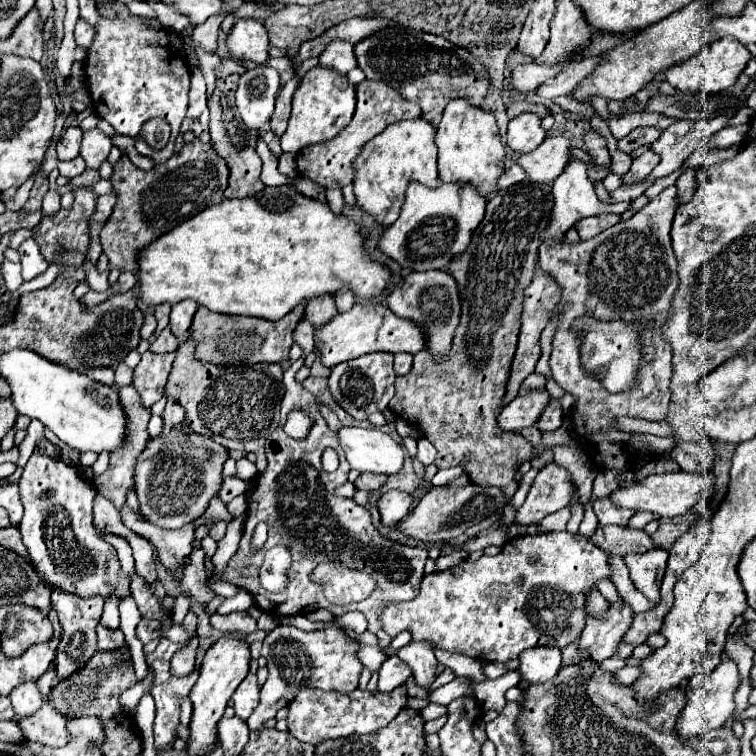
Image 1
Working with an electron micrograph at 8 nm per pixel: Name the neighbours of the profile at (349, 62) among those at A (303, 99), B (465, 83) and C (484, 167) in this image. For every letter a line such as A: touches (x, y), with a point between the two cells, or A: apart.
A: touches (333, 69)
B: touches (355, 55)
C: apart

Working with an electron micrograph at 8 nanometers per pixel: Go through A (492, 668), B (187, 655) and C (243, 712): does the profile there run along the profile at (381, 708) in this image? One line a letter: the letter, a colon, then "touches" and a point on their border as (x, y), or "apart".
A: apart
B: apart
C: apart

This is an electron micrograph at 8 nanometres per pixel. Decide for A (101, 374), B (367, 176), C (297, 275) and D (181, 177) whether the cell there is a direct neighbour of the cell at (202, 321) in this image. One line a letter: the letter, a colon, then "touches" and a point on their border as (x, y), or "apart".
A: apart
B: apart
C: touches (252, 316)
D: apart

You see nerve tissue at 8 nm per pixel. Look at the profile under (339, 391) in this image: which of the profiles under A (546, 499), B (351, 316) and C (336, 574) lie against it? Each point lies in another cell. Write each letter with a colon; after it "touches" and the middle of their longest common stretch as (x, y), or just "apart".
A: apart
B: touches (363, 355)
C: apart

